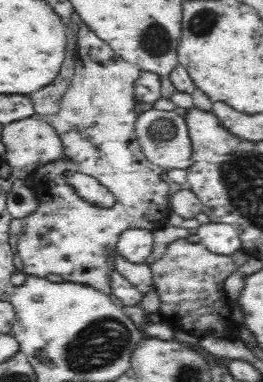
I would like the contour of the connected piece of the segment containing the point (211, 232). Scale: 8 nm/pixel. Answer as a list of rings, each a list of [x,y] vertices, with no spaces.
[[[226,223],[202,224],[197,229],[196,237],[207,250],[216,254],[230,255],[242,249],[237,230]]]

